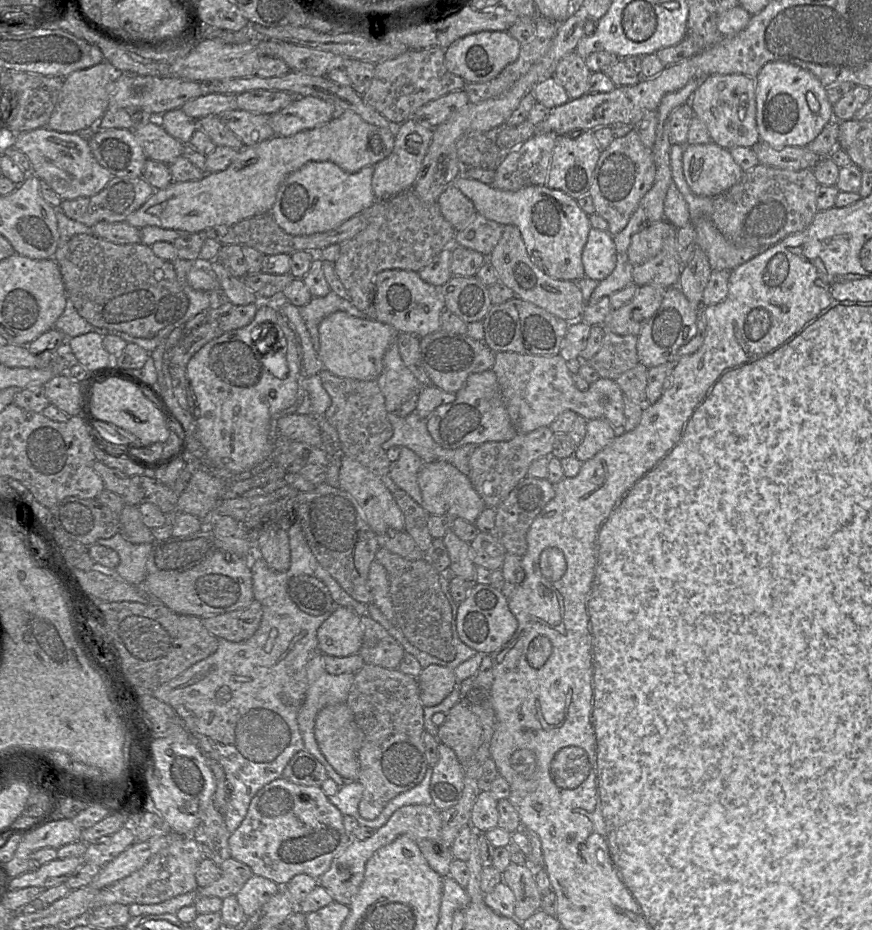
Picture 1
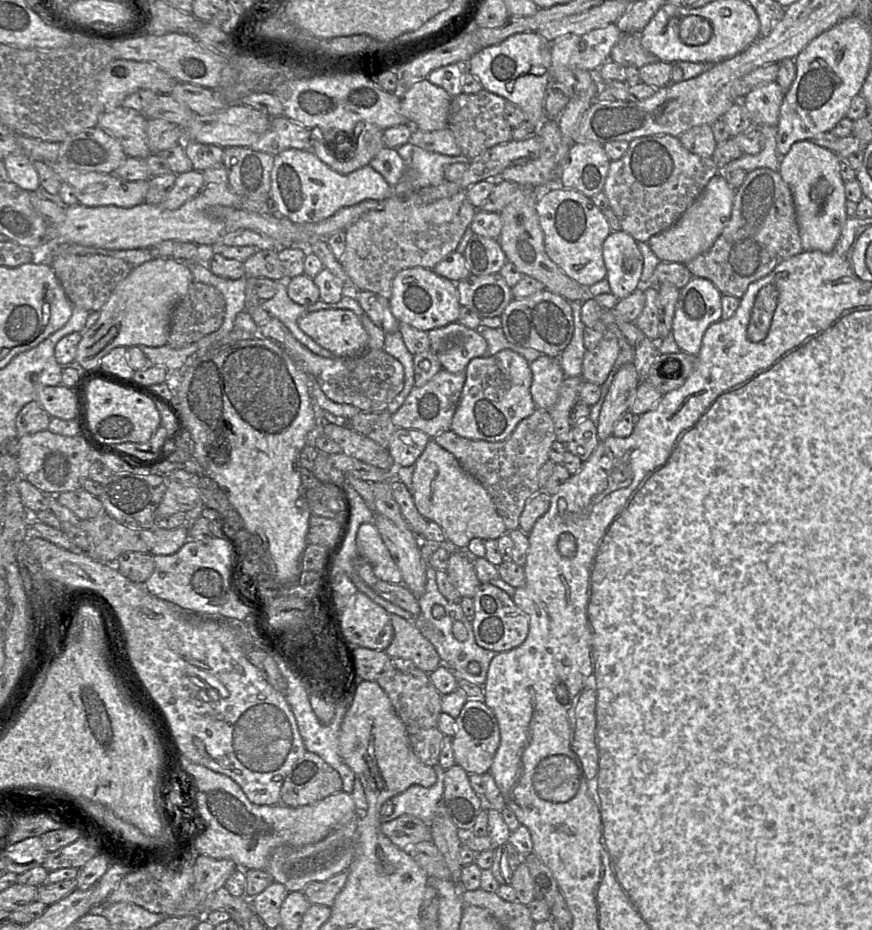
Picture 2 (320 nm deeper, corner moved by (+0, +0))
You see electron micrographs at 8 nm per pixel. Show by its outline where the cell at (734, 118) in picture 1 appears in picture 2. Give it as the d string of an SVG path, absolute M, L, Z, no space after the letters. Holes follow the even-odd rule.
M773 81L756 87L741 100L753 127L777 126L784 95L781 86Z

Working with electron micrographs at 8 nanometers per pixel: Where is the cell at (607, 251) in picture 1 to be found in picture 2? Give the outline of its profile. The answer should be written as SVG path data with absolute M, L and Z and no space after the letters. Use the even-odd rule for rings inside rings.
M613 231L603 243L606 278L612 294L619 300L640 288L643 256L637 242L623 231Z

